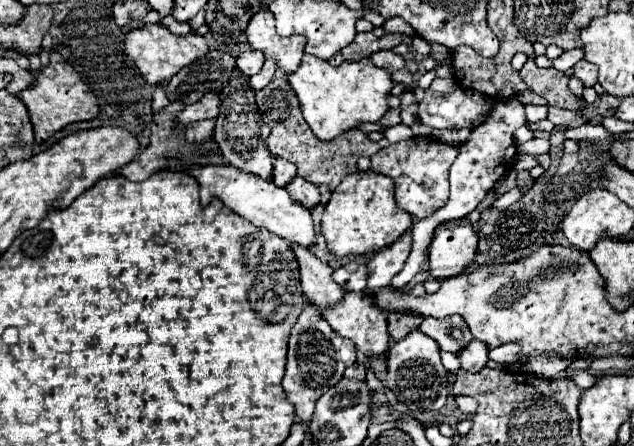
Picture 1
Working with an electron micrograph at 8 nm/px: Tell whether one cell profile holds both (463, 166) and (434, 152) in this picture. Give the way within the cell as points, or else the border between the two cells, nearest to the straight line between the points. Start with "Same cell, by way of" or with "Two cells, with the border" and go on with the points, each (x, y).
Two cells, with the border (414, 220), (425, 220), (434, 214), (436, 210), (446, 205), (449, 198), (449, 171), (454, 160), (458, 157), (459, 147)

